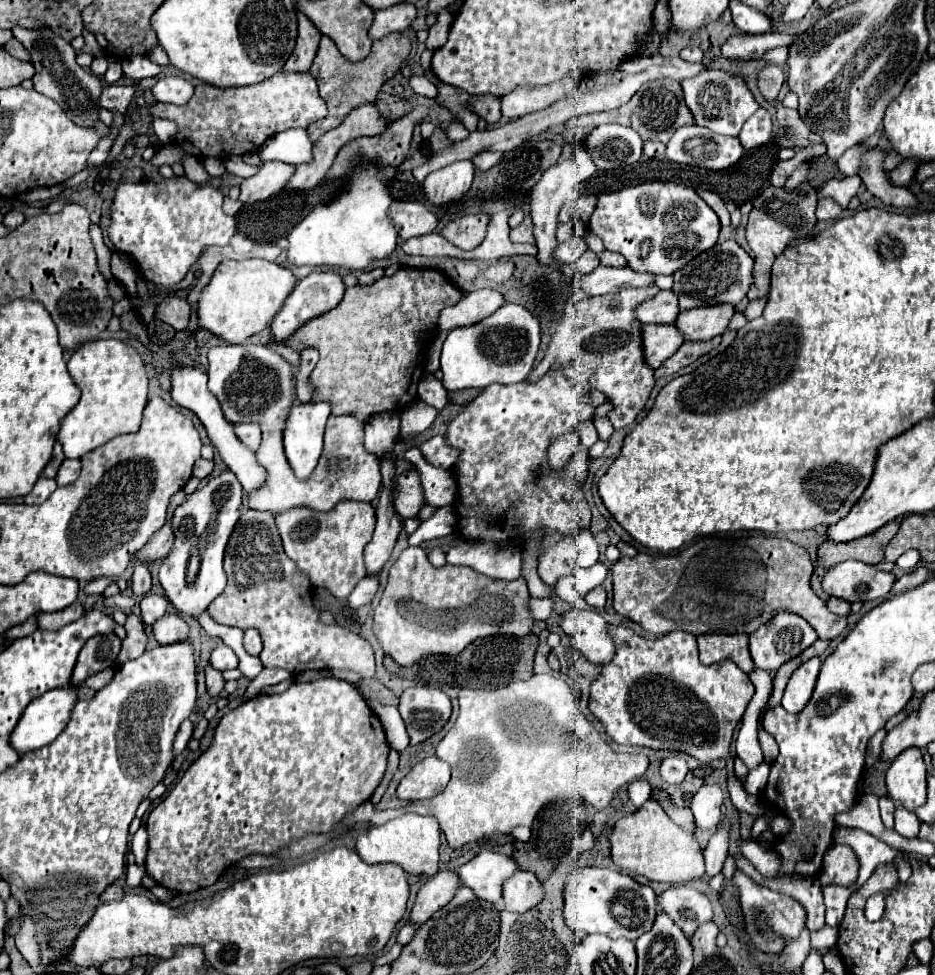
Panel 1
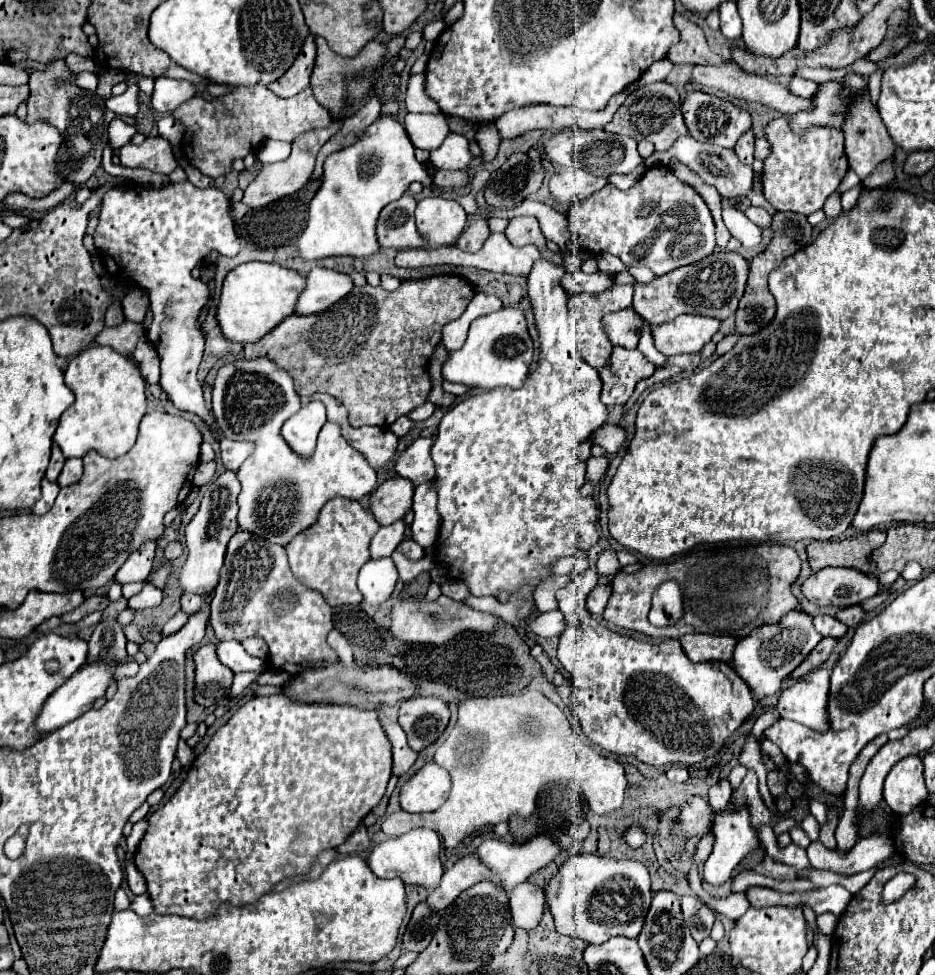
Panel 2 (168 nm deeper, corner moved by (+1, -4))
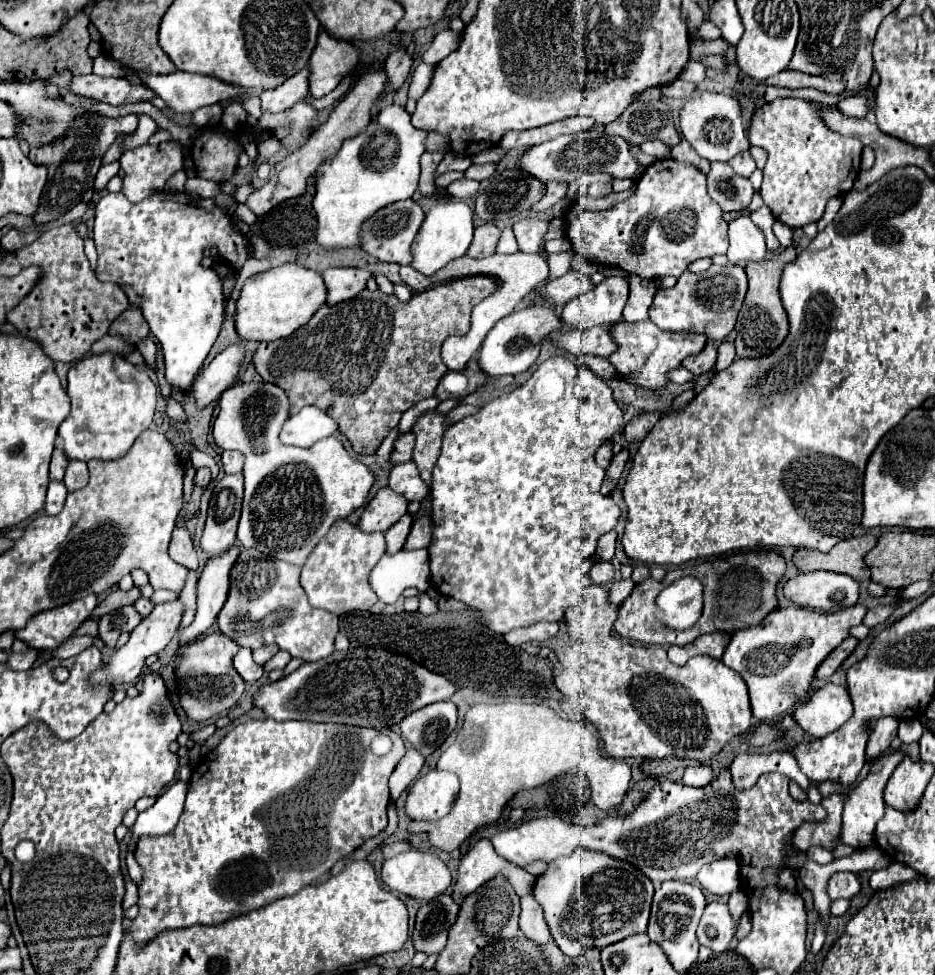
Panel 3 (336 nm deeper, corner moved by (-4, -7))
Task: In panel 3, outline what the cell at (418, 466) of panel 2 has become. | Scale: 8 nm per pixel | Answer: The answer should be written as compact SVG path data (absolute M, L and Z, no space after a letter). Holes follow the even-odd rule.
M405 462L405 464L397 464L391 474L389 474L389 484L387 484L393 492L401 494L403 498L407 498L409 502L411 500L417 500L421 502L427 492L429 492L429 486L421 480L419 472L417 472L417 466L411 462Z

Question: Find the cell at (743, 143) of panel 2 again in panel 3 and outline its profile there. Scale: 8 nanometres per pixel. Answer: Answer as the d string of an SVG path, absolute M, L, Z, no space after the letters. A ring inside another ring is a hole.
M749 152L737 154L737 156L731 158L727 164L733 168L733 172L737 172L739 176L745 176L745 178L749 178L749 176L755 172L755 162L753 162L753 158L751 158Z

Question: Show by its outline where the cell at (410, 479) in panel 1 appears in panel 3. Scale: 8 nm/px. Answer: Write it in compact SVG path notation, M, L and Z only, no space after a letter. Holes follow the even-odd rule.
M381 488L381 490L367 502L367 506L365 506L363 514L361 514L361 520L359 520L361 524L357 524L357 526L361 526L363 532L387 532L405 512L407 512L407 500L405 500L403 496L399 496L397 492L393 492L391 488Z

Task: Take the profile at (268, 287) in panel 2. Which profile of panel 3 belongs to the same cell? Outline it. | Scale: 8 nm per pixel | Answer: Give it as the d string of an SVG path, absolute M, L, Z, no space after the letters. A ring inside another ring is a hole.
M283 264L279 268L271 268L263 274L251 276L237 300L235 328L243 340L271 342L277 338L291 336L297 328L305 326L311 316L325 304L327 288L321 280L321 274L309 270L301 264Z

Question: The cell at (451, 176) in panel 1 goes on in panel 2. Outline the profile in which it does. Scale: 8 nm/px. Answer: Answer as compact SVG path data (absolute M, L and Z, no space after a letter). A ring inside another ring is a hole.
M426 197L416 207L416 225L428 237L426 247L454 245L466 225L466 211L454 199Z

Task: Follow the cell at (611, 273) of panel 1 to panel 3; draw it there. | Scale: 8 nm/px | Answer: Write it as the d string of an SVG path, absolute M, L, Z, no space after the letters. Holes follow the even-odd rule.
M567 272L565 276L557 278L557 280L549 280L543 288L541 288L541 296L545 300L549 300L553 306L565 306L571 298L587 292L593 288L593 282L589 276L581 274L581 272Z

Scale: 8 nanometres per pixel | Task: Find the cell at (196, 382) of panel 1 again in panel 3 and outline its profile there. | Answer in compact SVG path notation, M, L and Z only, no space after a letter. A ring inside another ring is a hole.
M155 192L151 194L149 198L133 204L127 200L125 194L105 194L99 202L97 202L97 208L95 208L95 226L93 226L93 240L95 240L95 246L97 246L97 268L95 268L95 276L97 280L101 282L115 282L117 286L123 288L123 292L127 294L129 298L129 304L137 304L141 310L143 310L143 316L145 320L149 322L149 328L151 328L151 334L159 340L161 348L163 348L163 356L165 356L165 376L167 376L167 382L173 386L173 388L179 388L179 390L189 390L193 386L193 380L195 376L199 374L201 366L203 366L203 360L207 358L213 342L217 340L217 334L221 330L221 324L225 320L225 296L223 296L223 282L219 278L219 274L211 268L203 268L201 266L201 260L203 260L203 252L205 248L216 247L220 255L229 261L235 268L240 269L249 256L249 247L244 235L237 232L234 228L233 219L231 216L227 216L217 204L213 198L199 199L189 196L189 194L171 194L171 192Z

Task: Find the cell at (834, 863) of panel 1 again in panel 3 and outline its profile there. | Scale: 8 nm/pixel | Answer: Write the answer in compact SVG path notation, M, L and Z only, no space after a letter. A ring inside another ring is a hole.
M885 716L885 718L877 720L877 724L873 726L873 732L869 736L867 760L873 760L885 748L889 748L891 740L897 736L897 726L899 726L899 720L897 718L891 718L891 716Z

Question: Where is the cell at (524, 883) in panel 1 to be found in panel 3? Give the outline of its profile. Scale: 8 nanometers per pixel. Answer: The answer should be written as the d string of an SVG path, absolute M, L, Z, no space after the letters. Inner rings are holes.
M527 894L521 898L521 918L519 918L521 932L535 940L537 944L545 944L551 938L549 926L543 916L543 908L537 904L533 894Z

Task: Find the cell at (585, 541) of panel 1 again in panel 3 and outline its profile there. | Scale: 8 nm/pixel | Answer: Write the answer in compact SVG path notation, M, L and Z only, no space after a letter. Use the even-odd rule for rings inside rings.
M591 586L583 594L583 602L569 608L565 618L569 626L569 646L563 661L564 671L569 671L566 690L575 691L575 710L583 712L589 722L599 730L605 750L613 758L691 758L707 762L717 754L731 738L745 734L751 724L751 704L745 680L721 660L709 656L695 656L685 666L675 666L669 662L665 648L661 646L631 646L615 638L613 623L617 619L619 604L609 600L609 592L601 586Z

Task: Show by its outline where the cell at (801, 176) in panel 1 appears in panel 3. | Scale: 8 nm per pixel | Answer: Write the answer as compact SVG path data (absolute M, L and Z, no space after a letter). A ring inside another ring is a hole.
M777 98L773 102L765 102L753 110L747 138L751 146L759 146L767 152L767 164L763 168L763 184L761 196L765 204L771 208L775 220L789 228L803 228L811 222L817 222L823 216L825 204L833 196L845 196L853 182L857 180L857 170L861 166L861 150L863 144L857 138L841 136L833 132L819 116L821 104L797 100L797 98Z

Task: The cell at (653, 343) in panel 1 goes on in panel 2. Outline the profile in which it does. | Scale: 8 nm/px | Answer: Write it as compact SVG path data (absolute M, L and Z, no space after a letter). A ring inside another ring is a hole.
M616 347L612 351L612 365L600 371L600 377L604 381L602 387L602 403L606 407L612 405L624 405L636 383L640 379L646 379L654 373L656 365L650 363L640 349L620 349Z

